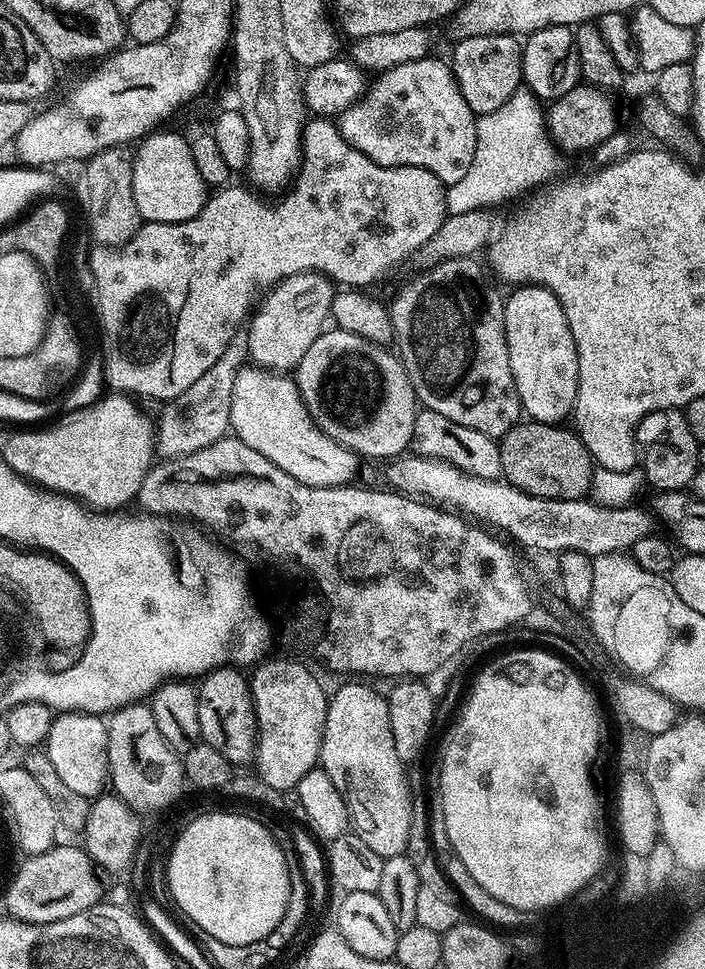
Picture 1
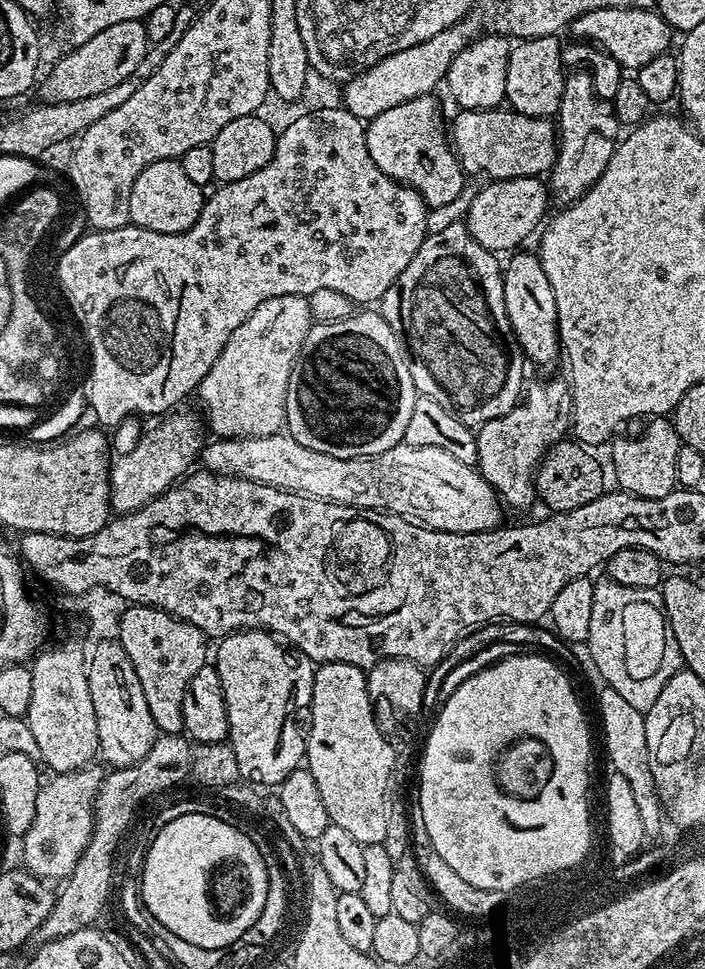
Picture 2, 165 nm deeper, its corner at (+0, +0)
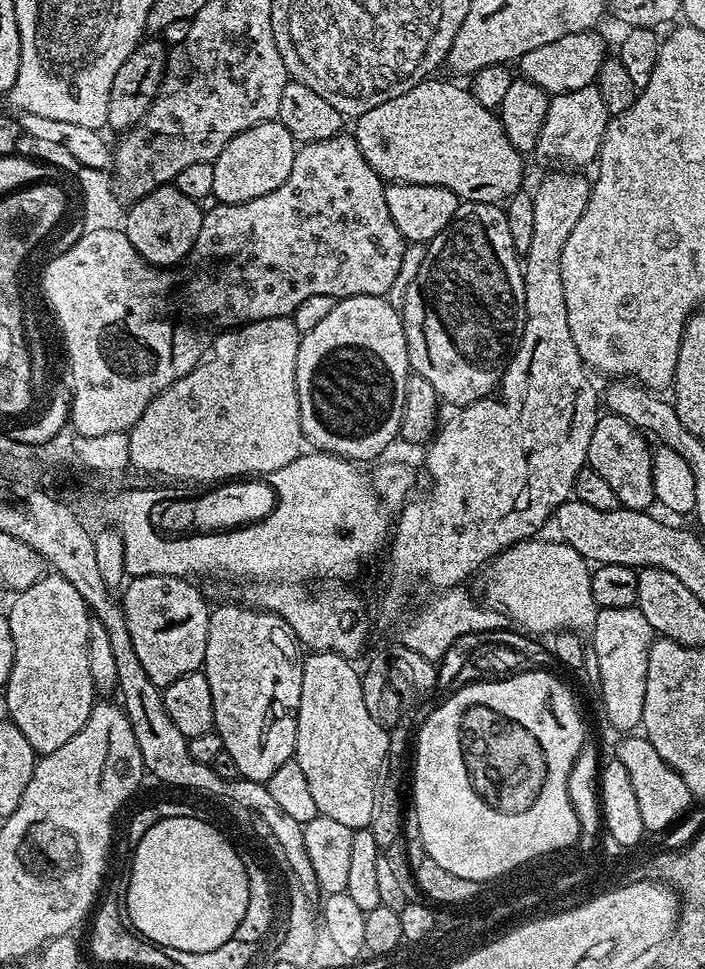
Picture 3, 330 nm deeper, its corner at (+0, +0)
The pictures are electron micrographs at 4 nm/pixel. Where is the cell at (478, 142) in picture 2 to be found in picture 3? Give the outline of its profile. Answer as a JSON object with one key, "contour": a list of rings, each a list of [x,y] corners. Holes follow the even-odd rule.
{"contour":[[[429,78],[421,82],[418,86],[414,86],[410,90],[406,90],[406,94],[398,94],[394,98],[390,98],[390,102],[382,102],[382,106],[374,106],[374,110],[366,110],[366,114],[355,117],[354,135],[356,144],[362,150],[362,158],[366,158],[366,162],[370,162],[370,166],[385,182],[395,182],[398,184],[425,184],[426,186],[442,186],[448,188],[460,197],[464,202],[486,202],[487,204],[500,204],[507,201],[508,197],[513,196],[516,192],[521,191],[524,180],[524,160],[525,157],[510,142],[510,138],[506,138],[506,130],[502,126],[499,115],[493,109],[482,106],[482,102],[478,102],[472,97],[471,91],[467,87],[459,88],[456,84],[451,84],[448,80],[436,80],[437,78]]]}

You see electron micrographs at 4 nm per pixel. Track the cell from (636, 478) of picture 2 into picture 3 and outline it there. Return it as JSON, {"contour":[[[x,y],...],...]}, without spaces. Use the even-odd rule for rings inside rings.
{"contour":[[[604,414],[599,417],[594,426],[594,434],[591,435],[590,448],[587,460],[587,467],[592,468],[598,474],[602,474],[603,480],[610,485],[610,490],[618,498],[621,508],[638,510],[643,512],[651,509],[656,504],[654,494],[654,466],[652,465],[653,445],[648,445],[649,437],[640,429],[635,428],[626,418]]]}

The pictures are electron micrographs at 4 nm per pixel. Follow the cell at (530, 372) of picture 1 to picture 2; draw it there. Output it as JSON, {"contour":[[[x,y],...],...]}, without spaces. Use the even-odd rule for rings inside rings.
{"contour":[[[517,251],[509,255],[504,268],[504,297],[506,298],[506,314],[510,318],[510,326],[514,330],[516,340],[524,352],[525,361],[536,364],[552,364],[562,356],[560,347],[560,319],[554,302],[554,290],[550,286],[550,278],[546,278],[546,270],[542,270],[542,262],[535,251]]]}

